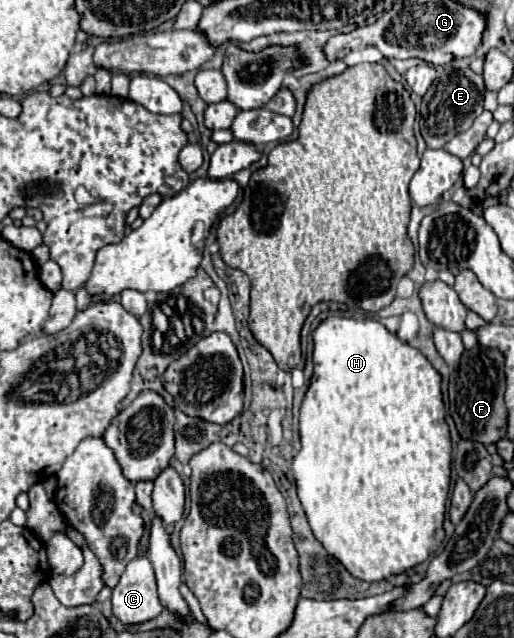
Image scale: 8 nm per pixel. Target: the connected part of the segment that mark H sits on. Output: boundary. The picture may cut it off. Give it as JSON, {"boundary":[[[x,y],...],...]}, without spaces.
{"boundary":[[[328,317],[322,321],[314,331],[314,375],[310,387],[306,391],[304,403],[300,407],[300,437],[302,449],[292,461],[292,473],[296,479],[298,499],[306,511],[310,529],[314,537],[322,543],[322,547],[336,557],[346,571],[362,581],[382,581],[390,575],[400,575],[416,567],[418,563],[426,561],[438,545],[444,541],[444,513],[446,513],[446,499],[450,489],[450,465],[452,465],[452,445],[448,425],[444,421],[444,403],[440,391],[440,375],[430,365],[430,361],[408,343],[400,341],[392,335],[382,323],[372,319],[346,319],[346,317]]]}

